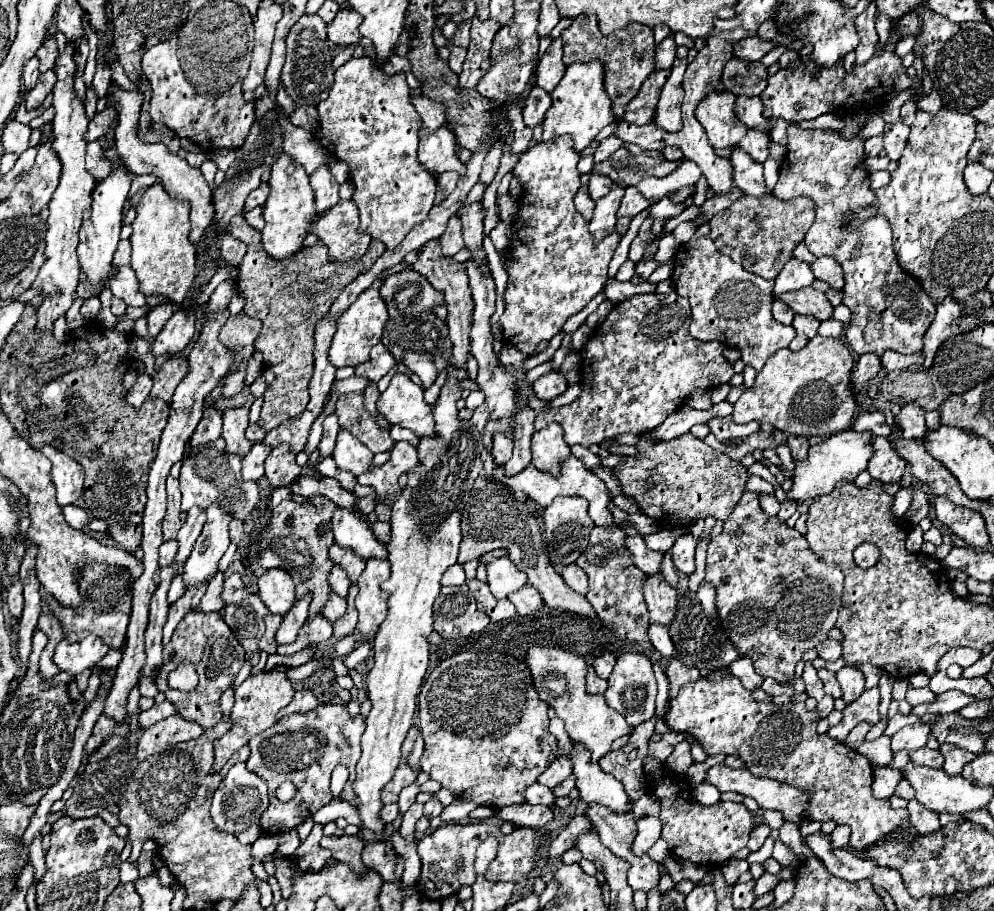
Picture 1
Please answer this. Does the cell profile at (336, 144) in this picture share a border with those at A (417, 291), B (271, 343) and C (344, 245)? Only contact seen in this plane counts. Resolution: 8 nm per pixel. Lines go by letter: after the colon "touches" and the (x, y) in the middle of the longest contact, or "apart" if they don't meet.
A: apart
B: touches (380, 241)
C: touches (358, 221)

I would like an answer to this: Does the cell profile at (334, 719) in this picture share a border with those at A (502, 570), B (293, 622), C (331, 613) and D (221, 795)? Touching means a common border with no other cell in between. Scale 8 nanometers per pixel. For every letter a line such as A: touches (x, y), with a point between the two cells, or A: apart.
A: apart
B: apart
C: apart
D: touches (266, 789)

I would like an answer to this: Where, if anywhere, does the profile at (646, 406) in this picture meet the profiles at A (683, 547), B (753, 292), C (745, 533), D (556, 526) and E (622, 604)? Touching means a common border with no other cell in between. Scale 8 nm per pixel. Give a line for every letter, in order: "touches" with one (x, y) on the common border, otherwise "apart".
A: apart
B: touches (691, 320)
C: apart
D: apart
E: apart

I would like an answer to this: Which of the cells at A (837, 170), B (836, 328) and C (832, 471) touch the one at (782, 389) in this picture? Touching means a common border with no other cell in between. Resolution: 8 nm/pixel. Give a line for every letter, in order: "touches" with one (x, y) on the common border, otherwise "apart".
A: touches (849, 346)
B: touches (829, 336)
C: touches (836, 433)

